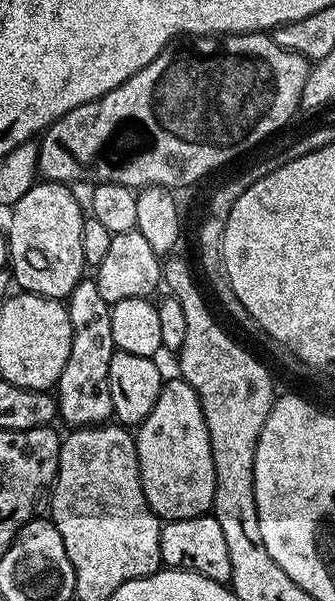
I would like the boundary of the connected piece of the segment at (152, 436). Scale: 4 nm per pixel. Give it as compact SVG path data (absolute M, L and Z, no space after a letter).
M179 378L165 379L154 410L134 432L146 502L161 521L203 516L212 507L216 475L206 418L194 386Z

